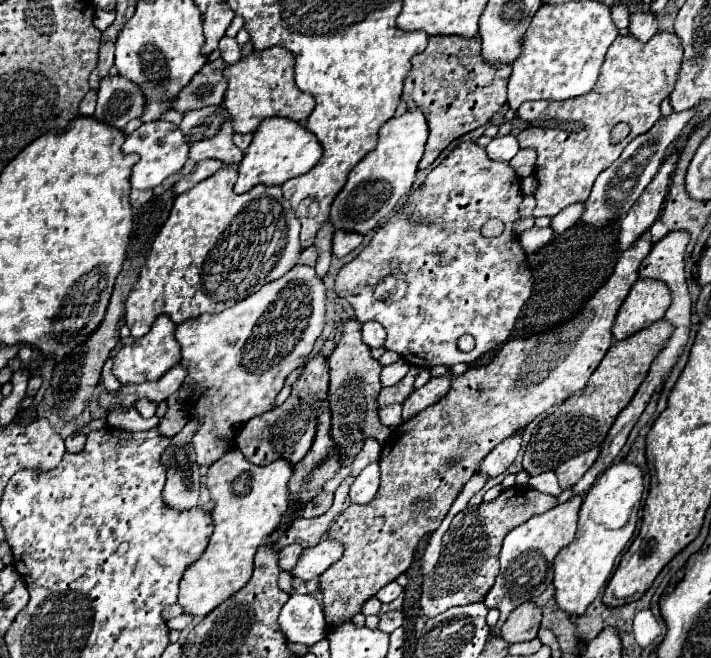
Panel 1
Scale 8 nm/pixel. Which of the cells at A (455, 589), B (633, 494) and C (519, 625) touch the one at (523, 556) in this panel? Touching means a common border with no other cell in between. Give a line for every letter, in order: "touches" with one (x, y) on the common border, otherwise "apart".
A: touches (501, 545)
B: touches (569, 543)
C: touches (513, 610)

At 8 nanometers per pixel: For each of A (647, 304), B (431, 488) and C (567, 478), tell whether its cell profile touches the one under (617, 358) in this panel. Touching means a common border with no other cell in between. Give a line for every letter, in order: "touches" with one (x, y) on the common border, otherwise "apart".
A: touches (639, 330)
B: touches (588, 380)
C: touches (576, 455)

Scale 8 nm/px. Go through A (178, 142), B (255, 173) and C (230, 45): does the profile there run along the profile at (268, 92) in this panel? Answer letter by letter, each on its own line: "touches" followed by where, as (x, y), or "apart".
A: apart
B: touches (278, 117)
C: touches (235, 62)

